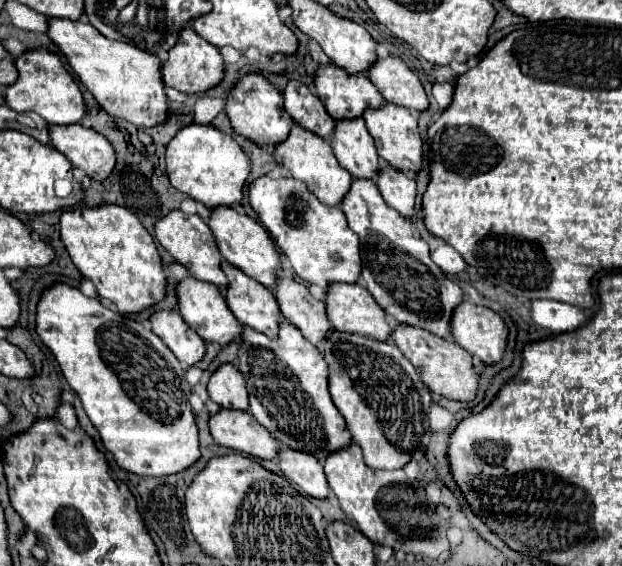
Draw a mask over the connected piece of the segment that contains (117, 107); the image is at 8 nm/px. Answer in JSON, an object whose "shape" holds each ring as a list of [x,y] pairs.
{"shape":[[[47,18],[47,26],[49,30],[45,34],[65,54],[71,70],[107,114],[137,126],[155,126],[167,118],[167,98],[159,74],[161,60],[155,54],[119,40],[109,40],[97,28],[81,20]]]}

